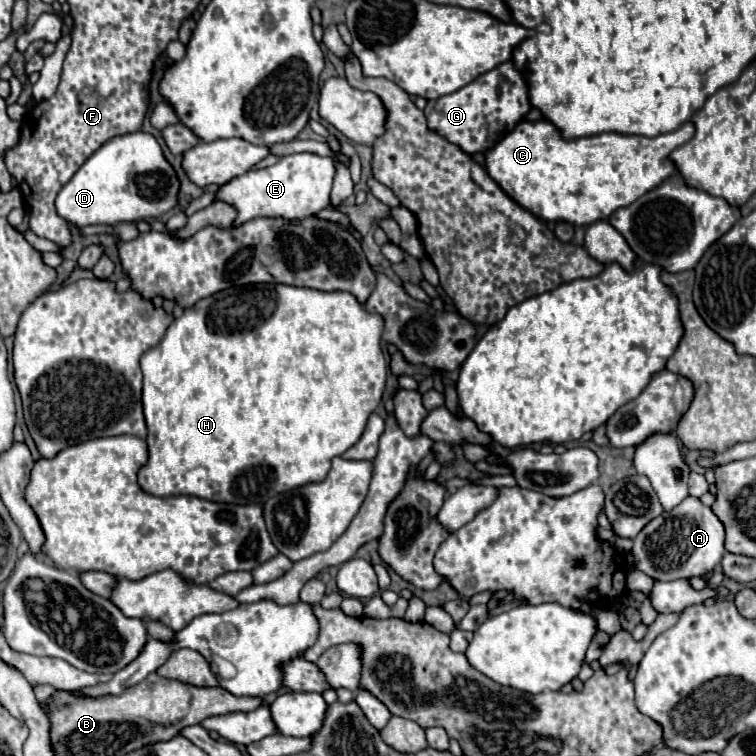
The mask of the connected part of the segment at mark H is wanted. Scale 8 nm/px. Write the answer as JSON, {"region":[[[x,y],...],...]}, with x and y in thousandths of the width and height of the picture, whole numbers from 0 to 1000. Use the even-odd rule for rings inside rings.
{"region":[[[370,374],[304,380],[278,393],[270,393],[259,403],[243,409],[243,414],[228,425],[214,451],[206,459],[196,462],[185,475],[185,485],[190,493],[188,538],[196,562],[196,610],[183,623],[183,642],[188,644],[188,649],[206,657],[254,655],[283,665],[349,668],[354,660],[370,652],[386,649],[407,639],[429,636],[437,623],[437,610],[452,602],[476,581],[487,549],[500,538],[505,528],[513,488],[504,460],[505,433],[508,427],[503,425],[503,417],[487,414],[463,388],[429,388]]]}

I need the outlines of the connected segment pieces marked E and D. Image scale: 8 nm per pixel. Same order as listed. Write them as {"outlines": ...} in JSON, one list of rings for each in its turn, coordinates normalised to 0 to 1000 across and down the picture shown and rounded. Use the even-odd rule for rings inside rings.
{"outlines":[[[[392,202],[370,208],[365,218],[349,224],[331,224],[328,229],[296,242],[286,266],[296,266],[312,276],[310,300],[323,298],[325,292],[341,287],[373,287],[378,292],[405,290],[410,284],[421,284],[426,276],[437,271],[437,247],[442,234],[442,213],[434,208],[423,208],[415,202]]],[[[188,173],[148,181],[79,250],[74,282],[93,298],[156,298],[164,292],[204,290],[235,266],[235,237],[217,210],[209,187]]]]}

